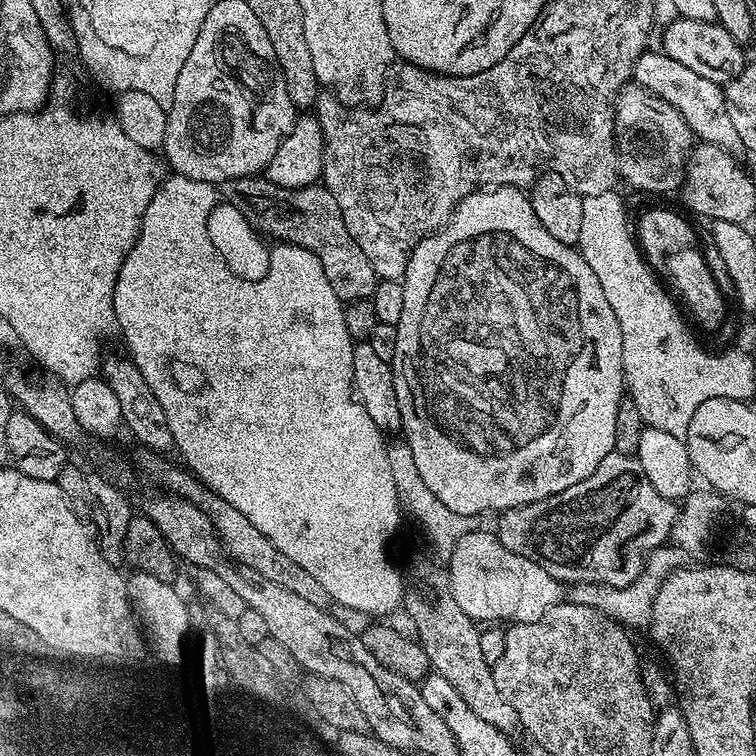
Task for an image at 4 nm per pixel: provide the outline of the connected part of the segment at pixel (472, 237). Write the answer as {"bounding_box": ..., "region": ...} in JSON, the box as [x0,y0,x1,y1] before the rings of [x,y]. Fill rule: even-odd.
{"bounding_box":[392,186,626,518],"region":[[[496,186],[491,191],[471,192],[452,213],[447,224],[443,225],[435,234],[420,240],[418,246],[414,246],[412,259],[408,261],[402,283],[404,285],[404,301],[402,302],[402,318],[395,324],[398,346],[394,346],[396,359],[392,374],[394,394],[398,398],[398,410],[400,411],[402,440],[403,443],[408,444],[410,453],[414,454],[414,463],[418,466],[423,482],[428,484],[442,505],[452,508],[458,515],[473,518],[480,518],[483,512],[496,514],[511,508],[525,508],[530,502],[545,500],[570,486],[578,486],[578,482],[590,478],[590,474],[594,474],[594,470],[598,470],[598,466],[614,450],[614,418],[618,414],[621,400],[626,396],[624,363],[622,362],[622,330],[618,326],[618,318],[614,318],[614,310],[610,310],[610,302],[606,302],[606,294],[602,294],[602,282],[598,282],[598,278],[594,278],[594,270],[590,270],[590,266],[575,247],[558,242],[558,238],[551,236],[546,230],[546,226],[542,226],[542,222],[538,222],[538,214],[534,214],[531,199],[521,189]]]}

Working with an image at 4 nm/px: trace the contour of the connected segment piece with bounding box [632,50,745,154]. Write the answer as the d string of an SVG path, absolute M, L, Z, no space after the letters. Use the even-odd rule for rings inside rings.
M645 50L634 62L632 80L650 94L670 102L674 110L686 118L686 126L690 126L693 137L697 141L713 144L726 152L740 154L745 151L742 138L738 138L738 130L734 130L734 122L730 122L730 114L726 110L726 98L721 85L710 82L710 78L701 78L695 70L674 62L663 50Z

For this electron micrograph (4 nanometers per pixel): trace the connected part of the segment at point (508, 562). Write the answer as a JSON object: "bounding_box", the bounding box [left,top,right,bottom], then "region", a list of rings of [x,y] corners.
{"bounding_box":[446,531,561,622],"region":[[[495,531],[466,533],[454,546],[446,569],[454,602],[458,602],[464,613],[477,622],[538,622],[545,612],[561,603],[561,581],[542,570],[538,562],[506,550]]]}

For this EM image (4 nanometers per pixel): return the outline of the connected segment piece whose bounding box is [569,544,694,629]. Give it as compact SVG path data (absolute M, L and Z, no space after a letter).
M672 544L656 548L645 557L642 574L628 587L610 587L605 584L573 584L569 589L571 600L590 608L598 608L606 615L634 628L643 629L652 620L654 598L662 586L662 582L670 573L687 568L693 563L694 557L688 551Z

